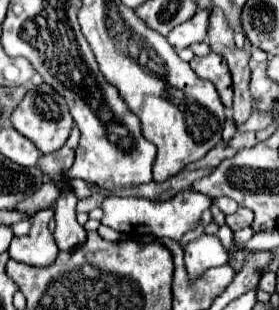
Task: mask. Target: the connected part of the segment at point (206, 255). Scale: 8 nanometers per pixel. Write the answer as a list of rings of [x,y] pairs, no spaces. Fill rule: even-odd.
[[[202,235],[200,239],[188,243],[184,251],[184,265],[188,271],[188,279],[194,281],[212,266],[228,263],[227,251],[214,235]]]

